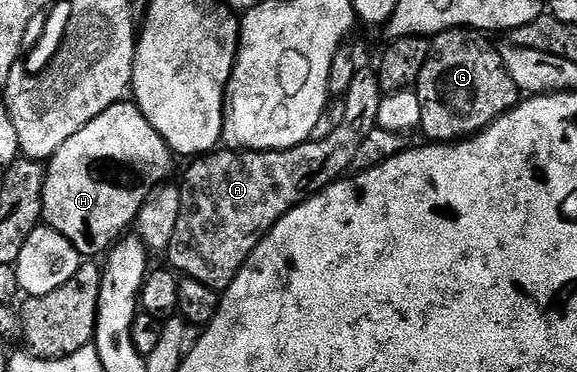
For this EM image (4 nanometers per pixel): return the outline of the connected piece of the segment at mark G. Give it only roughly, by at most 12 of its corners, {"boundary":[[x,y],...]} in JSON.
{"boundary":[[459,28],[418,77],[421,133],[453,144],[520,101],[499,47]]}

